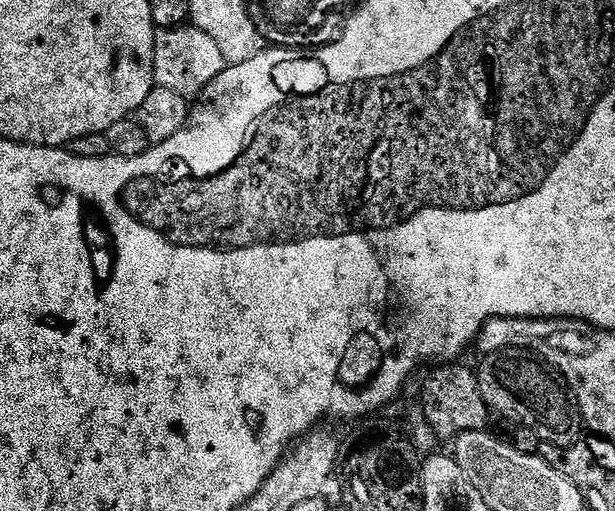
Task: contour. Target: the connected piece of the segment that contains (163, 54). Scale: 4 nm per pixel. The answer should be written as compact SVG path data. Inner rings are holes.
M177 26L156 33L152 46L152 74L157 85L180 94L184 98L199 97L206 85L214 82L226 67L225 53L220 51L203 30L195 26Z

